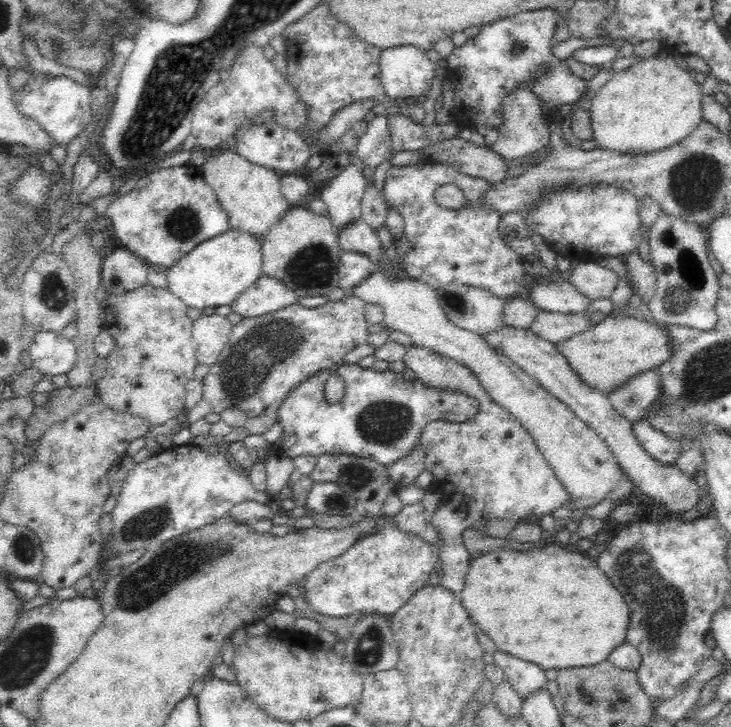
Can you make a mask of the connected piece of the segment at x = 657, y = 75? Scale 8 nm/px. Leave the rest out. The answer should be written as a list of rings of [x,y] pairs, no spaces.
[[[665,52],[640,59],[629,67],[615,72],[588,105],[595,146],[639,155],[683,141],[702,120],[700,78],[690,76],[679,56]]]

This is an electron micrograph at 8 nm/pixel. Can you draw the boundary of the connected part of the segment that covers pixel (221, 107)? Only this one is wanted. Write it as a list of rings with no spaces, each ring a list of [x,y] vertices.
[[[248,43],[239,50],[235,62],[228,68],[230,76],[220,81],[207,92],[195,106],[191,120],[191,135],[196,137],[196,146],[206,154],[225,146],[235,130],[250,117],[260,116],[266,109],[274,110],[274,120],[282,127],[298,131],[307,123],[307,108],[297,100],[295,88],[281,76],[256,43]]]

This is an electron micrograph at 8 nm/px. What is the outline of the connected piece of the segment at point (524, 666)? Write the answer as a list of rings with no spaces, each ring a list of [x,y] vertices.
[[[500,650],[493,653],[493,660],[494,664],[502,668],[505,678],[508,679],[512,689],[520,695],[522,700],[546,686],[545,670],[542,670],[540,666],[536,666],[536,664],[524,662],[524,660],[514,658],[514,656],[508,656]]]

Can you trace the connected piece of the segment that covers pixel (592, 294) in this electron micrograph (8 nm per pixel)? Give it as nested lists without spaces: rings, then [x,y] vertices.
[[[597,261],[578,263],[563,279],[590,301],[610,298],[620,282],[616,273],[600,266]]]

